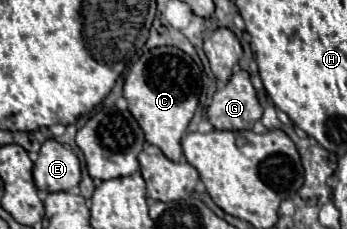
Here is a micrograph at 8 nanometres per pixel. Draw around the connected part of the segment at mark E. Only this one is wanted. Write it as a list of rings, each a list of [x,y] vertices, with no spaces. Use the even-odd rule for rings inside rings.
[[[48,139],[40,149],[32,173],[40,193],[70,191],[80,183],[80,159],[72,149],[56,139]]]

